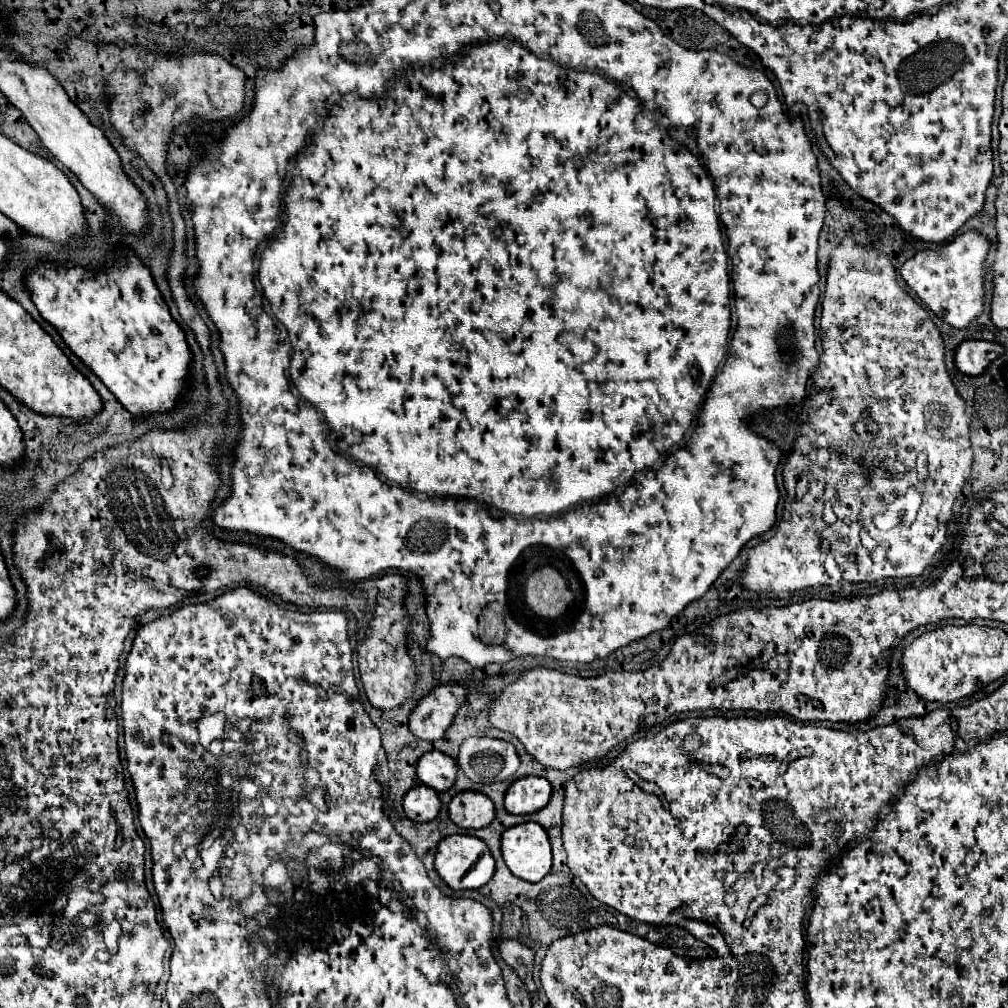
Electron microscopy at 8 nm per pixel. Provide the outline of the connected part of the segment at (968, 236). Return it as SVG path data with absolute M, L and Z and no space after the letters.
M970 230L934 250L918 252L910 260L906 260L906 264L900 268L900 274L904 282L940 320L944 320L954 328L966 328L984 310L982 282L984 282L984 260L988 248L990 242L982 234Z

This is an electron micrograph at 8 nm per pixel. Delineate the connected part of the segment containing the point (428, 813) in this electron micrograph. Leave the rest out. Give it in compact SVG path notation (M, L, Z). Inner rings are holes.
M418 784L416 788L412 788L402 802L404 814L412 820L412 822L430 822L436 818L438 810L440 810L440 798L438 792Z

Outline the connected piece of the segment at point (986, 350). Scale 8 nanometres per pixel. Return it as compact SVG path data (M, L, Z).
M962 340L954 350L954 364L966 376L978 376L986 370L986 366L1004 352L1004 348L996 342L986 340Z

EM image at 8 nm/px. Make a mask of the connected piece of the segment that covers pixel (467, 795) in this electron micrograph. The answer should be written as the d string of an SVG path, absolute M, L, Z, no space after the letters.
M458 792L448 804L448 816L460 828L484 828L494 820L494 804L480 792Z

